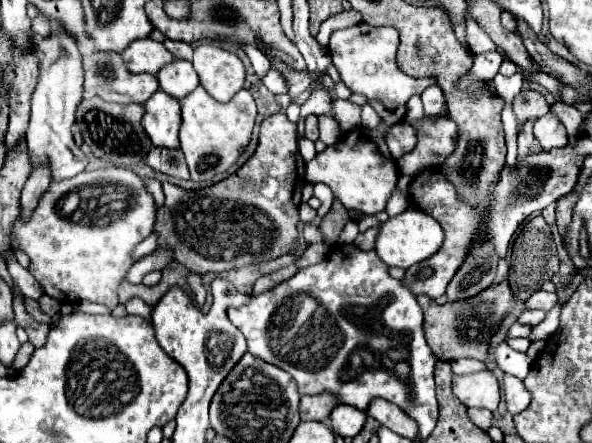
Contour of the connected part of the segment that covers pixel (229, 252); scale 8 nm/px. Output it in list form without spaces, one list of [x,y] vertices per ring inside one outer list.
[[[284,112],[270,114],[260,124],[260,140],[256,152],[238,168],[236,174],[200,190],[184,190],[170,182],[162,182],[164,190],[164,206],[156,206],[156,222],[154,232],[158,234],[158,246],[170,250],[174,260],[186,266],[190,272],[206,274],[206,272],[224,272],[232,268],[240,268],[258,260],[280,258],[296,248],[298,238],[298,206],[302,188],[306,184],[304,178],[304,160],[298,152],[298,136],[296,124],[290,122]]]

